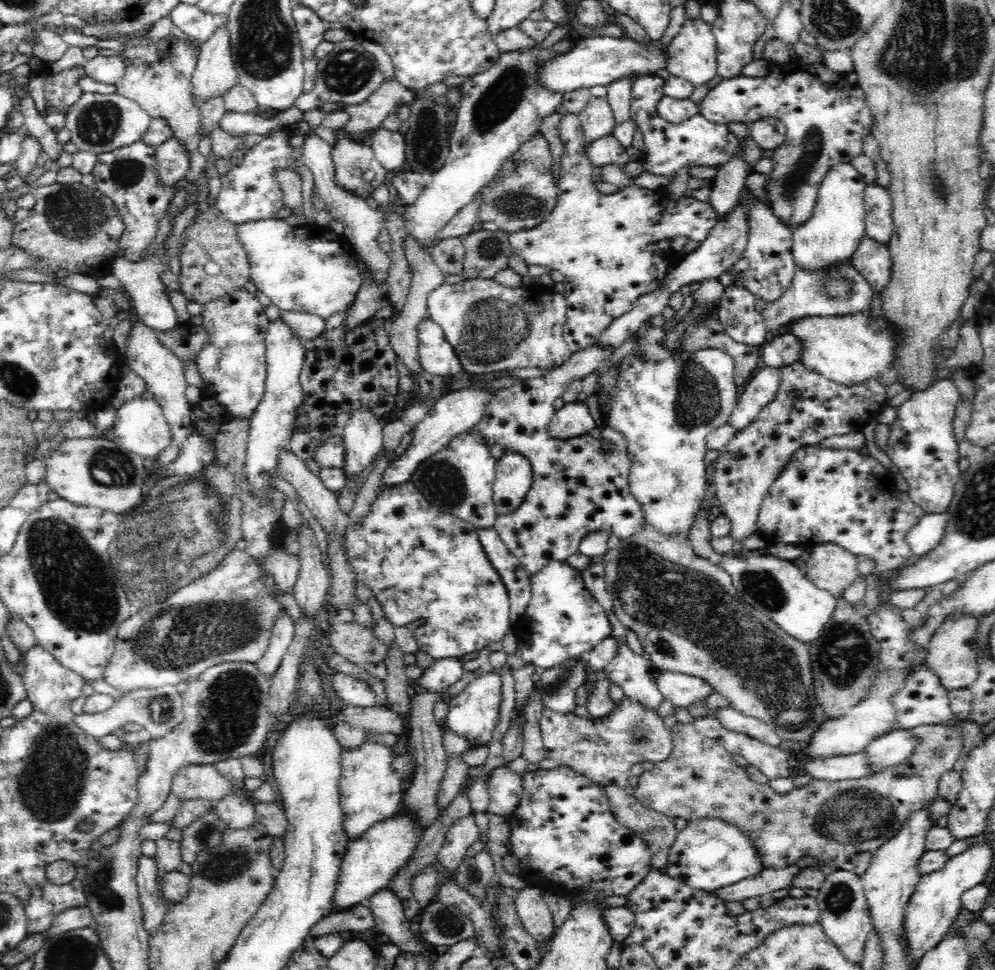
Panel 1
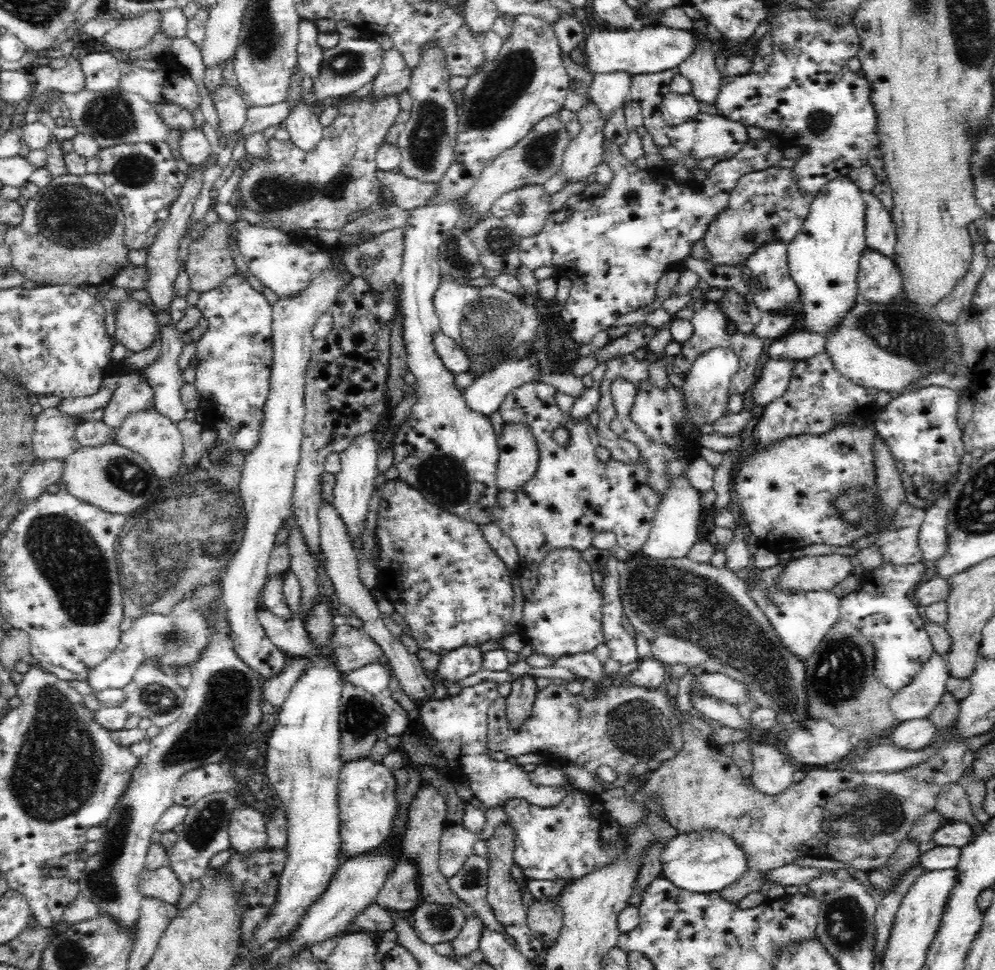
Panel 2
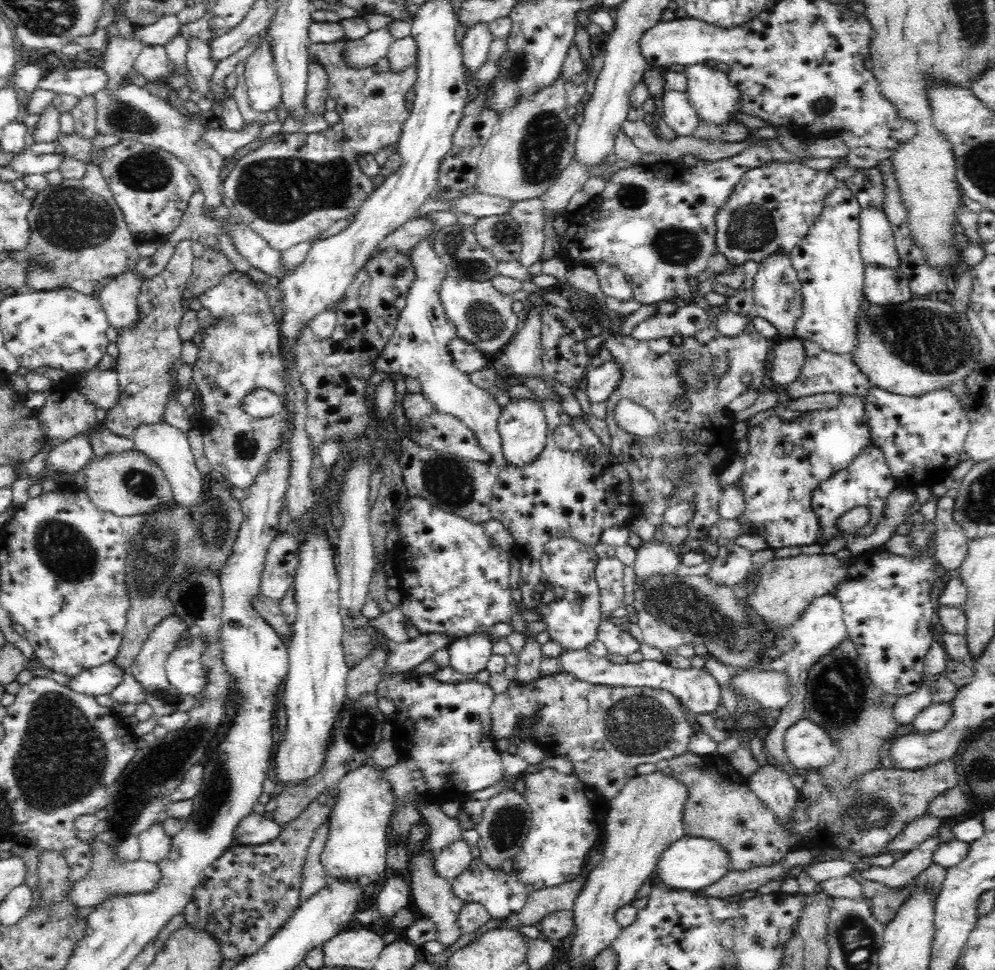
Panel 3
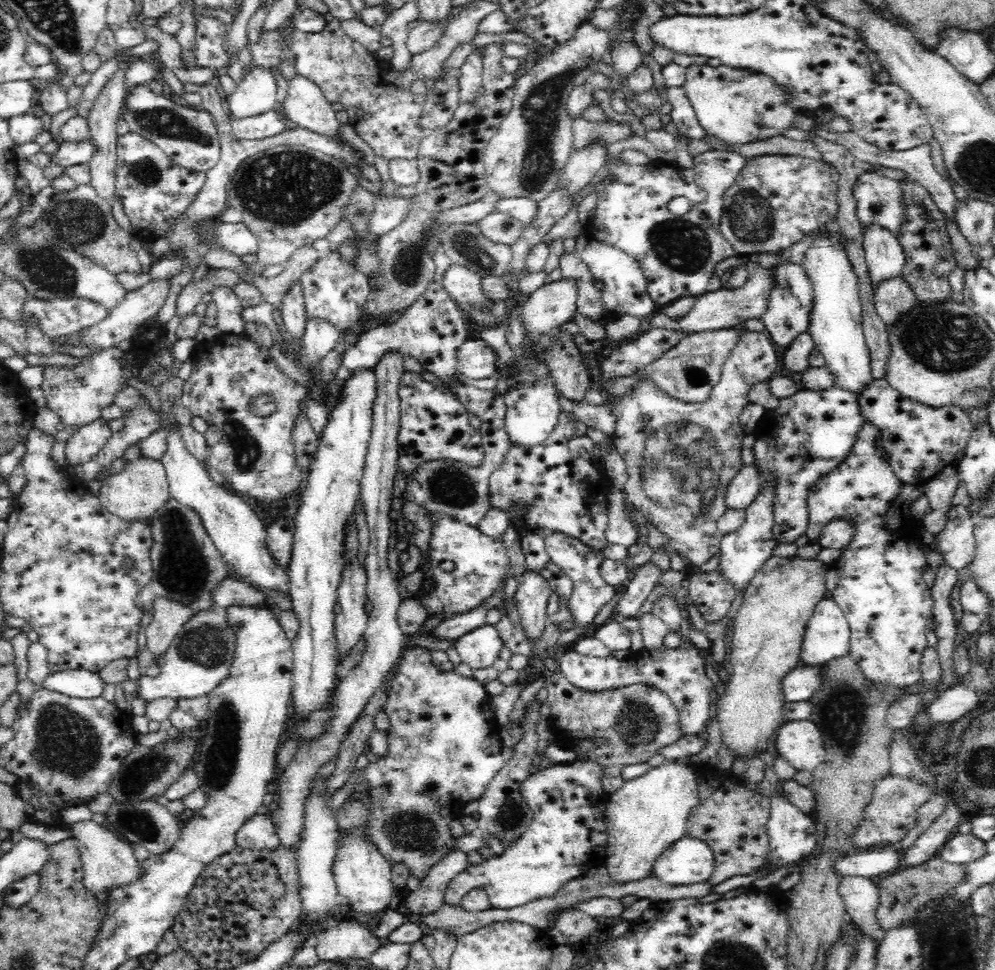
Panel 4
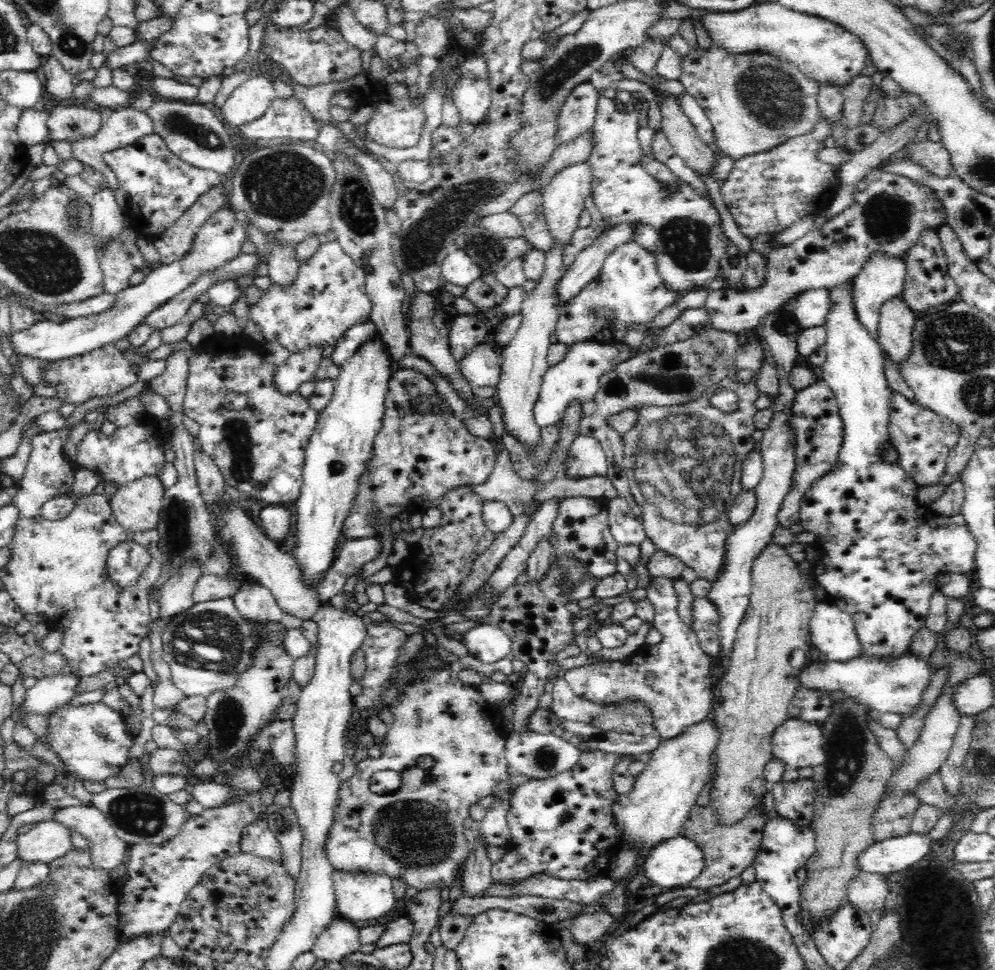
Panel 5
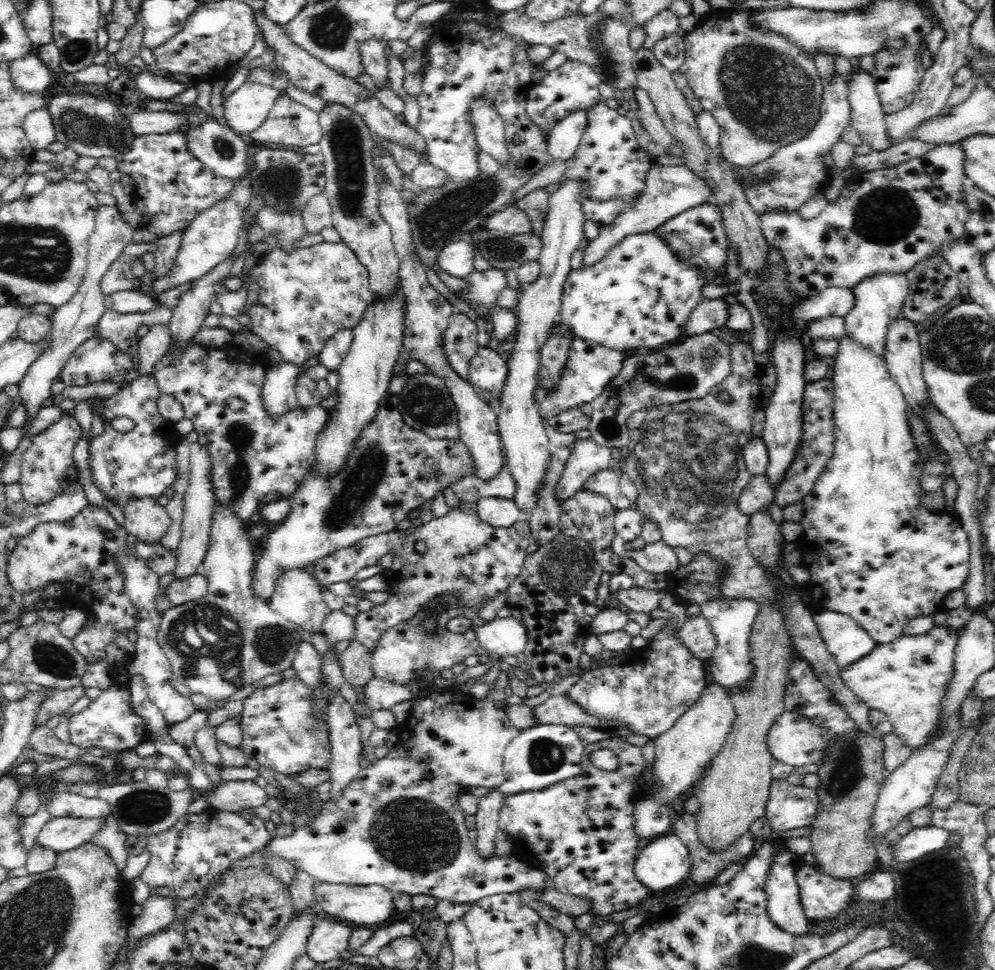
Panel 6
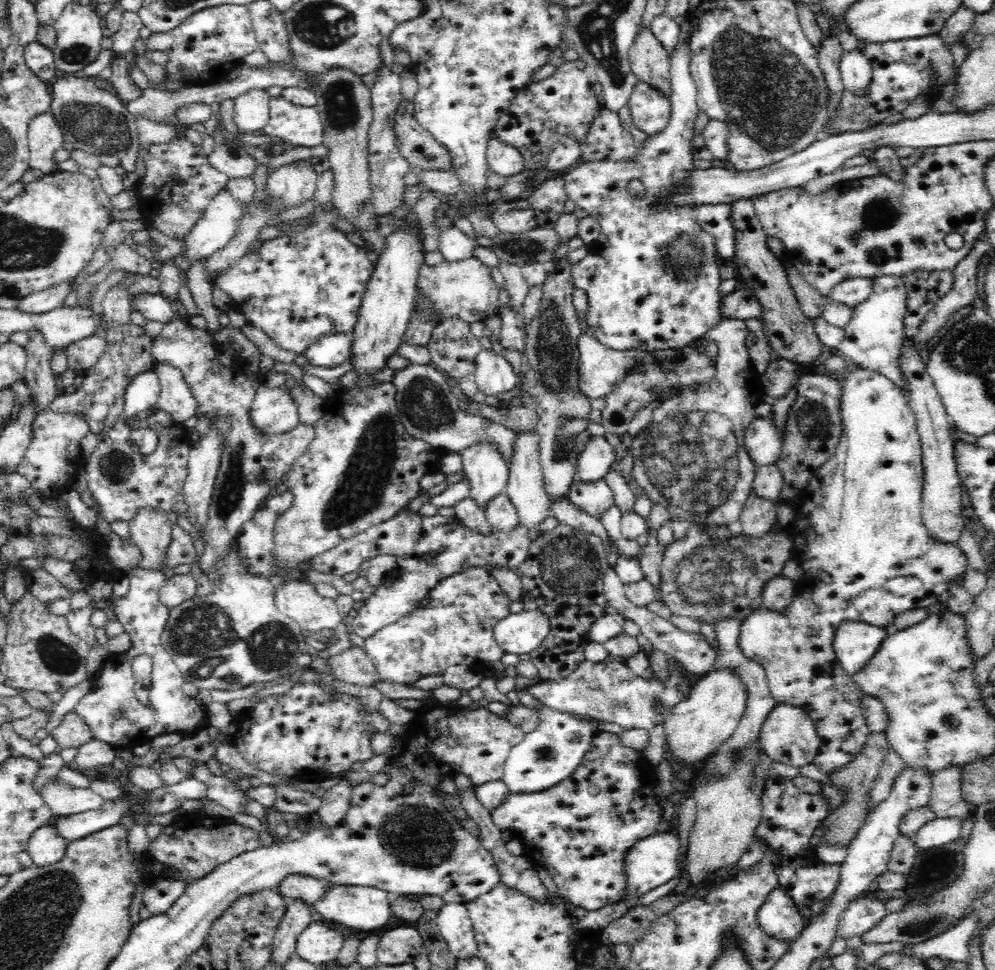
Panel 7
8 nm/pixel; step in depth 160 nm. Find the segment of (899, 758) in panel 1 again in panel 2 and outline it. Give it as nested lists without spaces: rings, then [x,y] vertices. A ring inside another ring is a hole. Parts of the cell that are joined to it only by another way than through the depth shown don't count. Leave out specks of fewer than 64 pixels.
[[[922,717],[895,725],[889,738],[891,744],[916,752],[916,750],[922,750],[929,746],[936,736],[934,723],[928,717]]]

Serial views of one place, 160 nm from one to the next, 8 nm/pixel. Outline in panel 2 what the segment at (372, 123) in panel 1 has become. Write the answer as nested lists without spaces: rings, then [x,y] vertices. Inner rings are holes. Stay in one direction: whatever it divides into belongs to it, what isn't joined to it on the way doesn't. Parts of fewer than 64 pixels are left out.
[[[391,49],[383,54],[383,66],[373,80],[372,95],[376,99],[404,94],[410,84],[411,70],[400,51]]]

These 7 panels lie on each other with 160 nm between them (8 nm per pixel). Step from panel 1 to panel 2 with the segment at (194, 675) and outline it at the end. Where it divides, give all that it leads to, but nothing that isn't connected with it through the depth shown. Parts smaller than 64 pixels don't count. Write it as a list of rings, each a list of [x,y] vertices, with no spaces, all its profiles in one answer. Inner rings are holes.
[[[227,566],[222,568],[216,580],[193,588],[174,606],[170,614],[150,613],[138,616],[131,624],[125,625],[114,652],[86,674],[92,690],[100,692],[110,688],[123,689],[144,661],[160,665],[160,669],[173,675],[176,675],[184,665],[191,670],[208,646],[209,634],[212,630],[228,635],[229,622],[225,617],[225,604],[221,602],[221,578],[225,575],[226,569]],[[210,605],[216,605],[218,609],[218,620],[214,624],[209,624],[207,616],[201,613]]]

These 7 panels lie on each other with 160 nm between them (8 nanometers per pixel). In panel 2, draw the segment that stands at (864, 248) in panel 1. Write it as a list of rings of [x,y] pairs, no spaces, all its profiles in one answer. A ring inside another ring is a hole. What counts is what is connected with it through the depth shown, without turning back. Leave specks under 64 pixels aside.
[[[866,248],[860,258],[858,285],[866,300],[886,304],[903,292],[903,277],[892,259]]]

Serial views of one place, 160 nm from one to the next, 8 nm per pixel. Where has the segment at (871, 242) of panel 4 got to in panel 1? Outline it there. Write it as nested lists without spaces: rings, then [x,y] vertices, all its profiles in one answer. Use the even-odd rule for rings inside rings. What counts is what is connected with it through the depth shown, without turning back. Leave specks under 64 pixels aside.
[[[876,182],[866,185],[865,193],[865,236],[885,244],[894,230],[892,218],[892,197],[888,186]]]

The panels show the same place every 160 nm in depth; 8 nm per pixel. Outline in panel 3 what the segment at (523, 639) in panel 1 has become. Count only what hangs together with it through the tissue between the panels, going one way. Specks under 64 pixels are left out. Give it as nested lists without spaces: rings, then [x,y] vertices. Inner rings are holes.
[[[556,538],[543,548],[540,558],[541,570],[545,580],[555,586],[562,586],[565,594],[561,599],[539,605],[534,610],[547,624],[550,640],[559,642],[564,651],[586,649],[597,639],[599,624],[602,620],[602,595],[596,580],[595,570],[598,558],[595,546],[581,544],[574,538]]]

